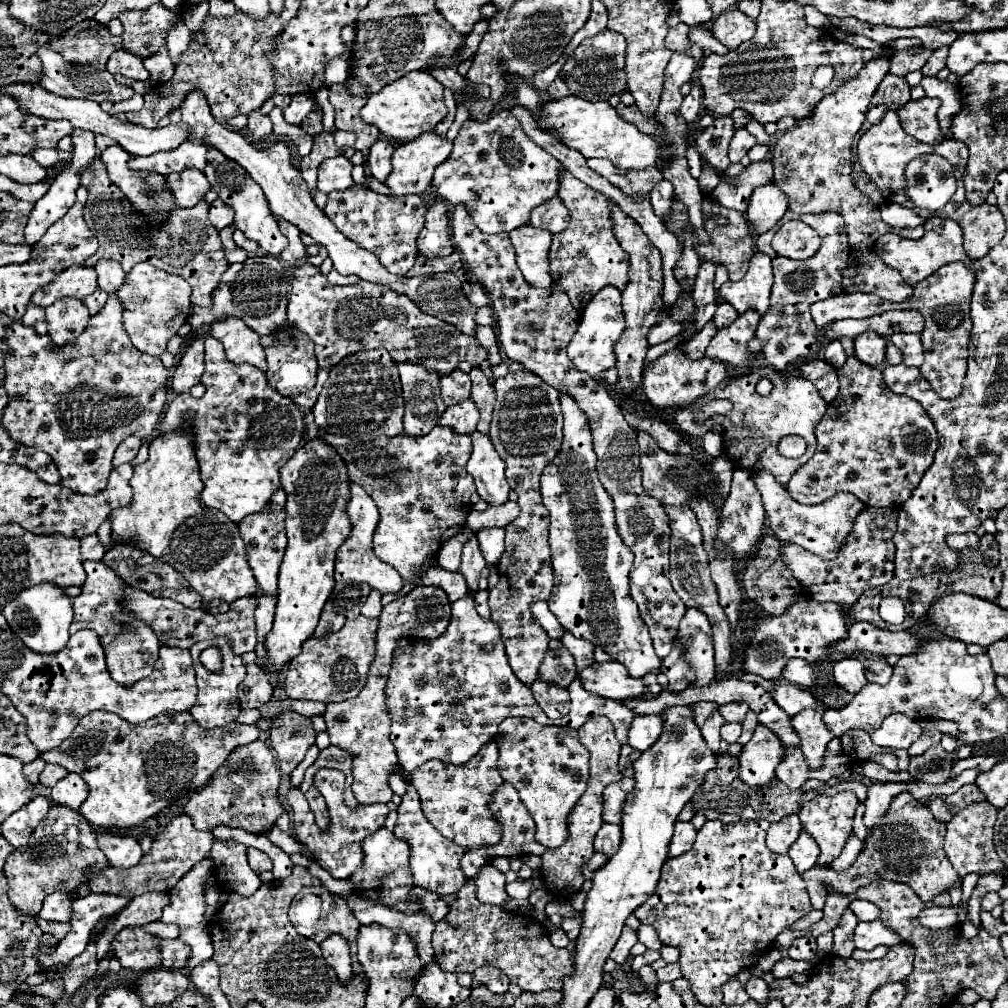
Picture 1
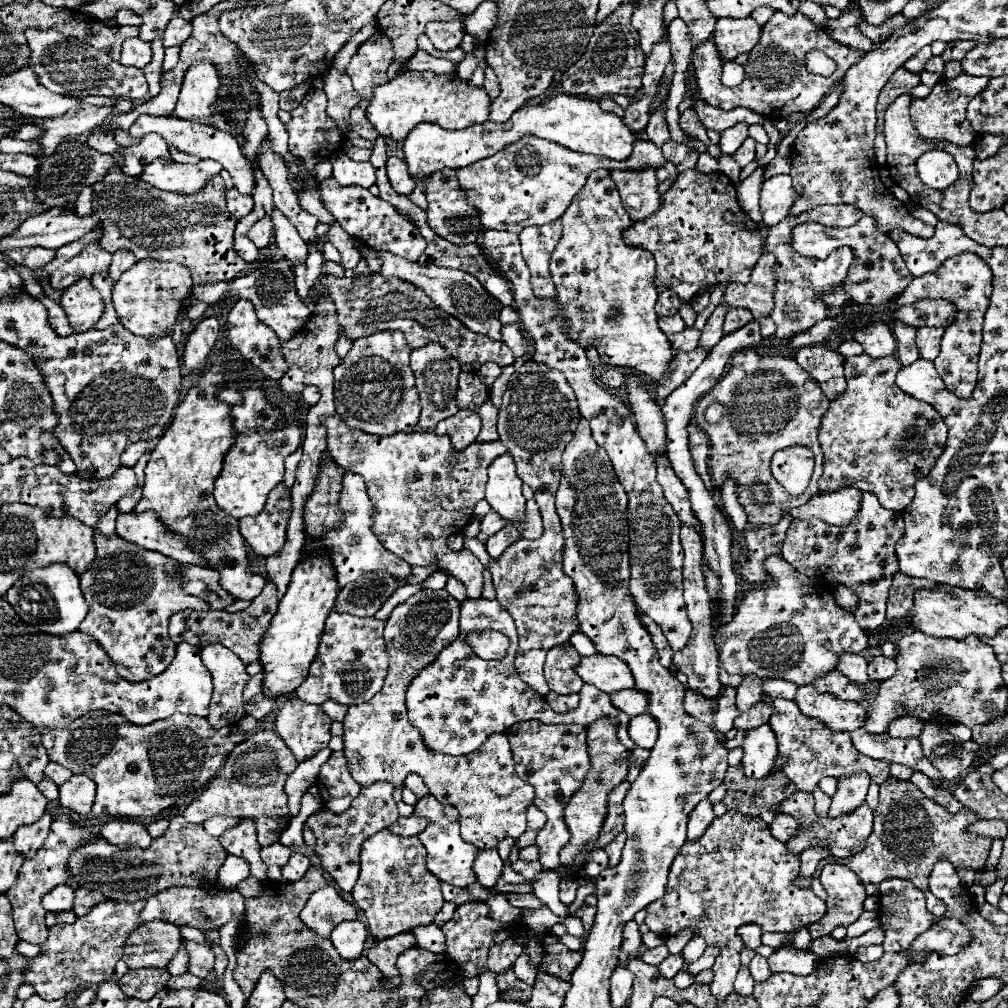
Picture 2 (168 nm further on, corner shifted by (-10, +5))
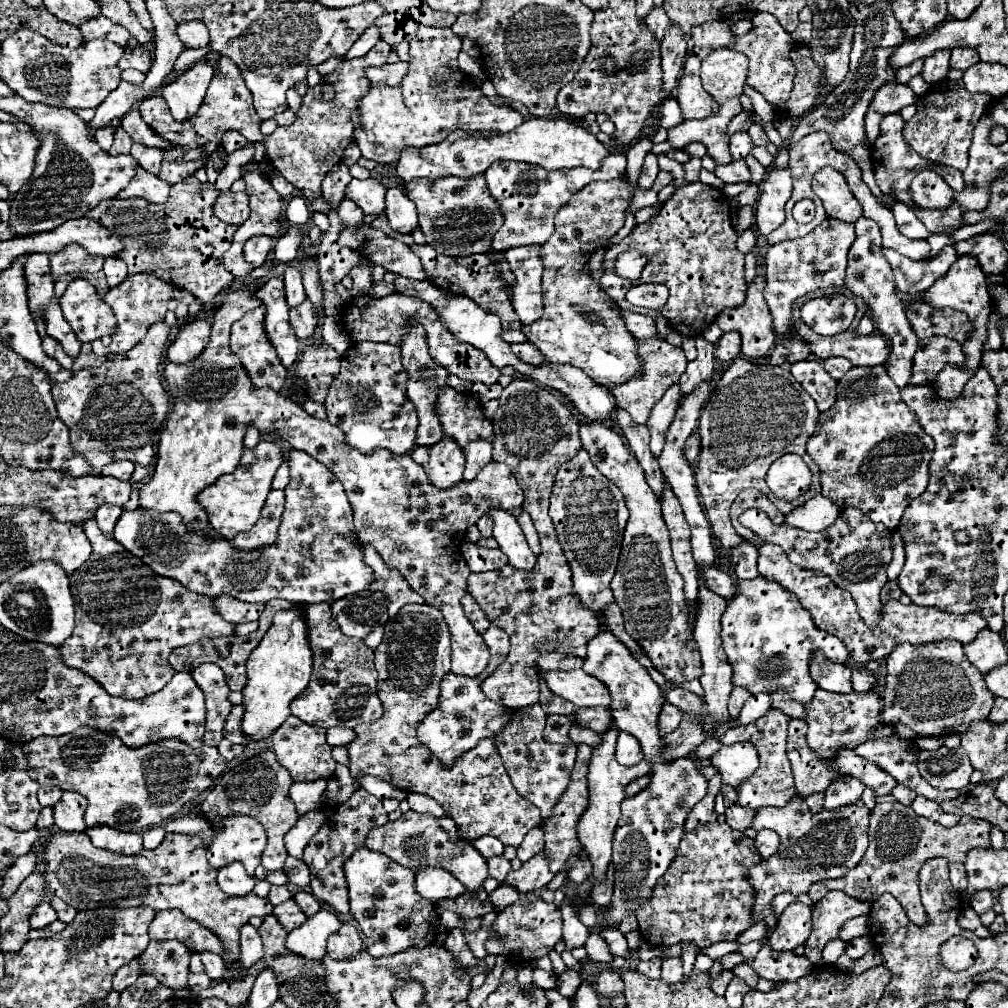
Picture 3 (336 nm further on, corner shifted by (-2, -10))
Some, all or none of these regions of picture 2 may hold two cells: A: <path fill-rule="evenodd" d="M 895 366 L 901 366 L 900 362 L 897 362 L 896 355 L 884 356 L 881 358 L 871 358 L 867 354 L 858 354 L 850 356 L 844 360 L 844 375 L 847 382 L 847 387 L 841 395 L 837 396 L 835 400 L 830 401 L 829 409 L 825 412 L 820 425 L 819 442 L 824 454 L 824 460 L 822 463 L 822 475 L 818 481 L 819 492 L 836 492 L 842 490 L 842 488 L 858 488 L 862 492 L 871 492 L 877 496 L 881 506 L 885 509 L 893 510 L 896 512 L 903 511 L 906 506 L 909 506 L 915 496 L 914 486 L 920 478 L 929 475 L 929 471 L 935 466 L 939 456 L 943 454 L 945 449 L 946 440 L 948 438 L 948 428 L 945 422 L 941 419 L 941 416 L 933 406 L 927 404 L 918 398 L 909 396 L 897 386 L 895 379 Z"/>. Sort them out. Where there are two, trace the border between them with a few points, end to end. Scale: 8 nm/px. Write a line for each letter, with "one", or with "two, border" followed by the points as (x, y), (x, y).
A: one

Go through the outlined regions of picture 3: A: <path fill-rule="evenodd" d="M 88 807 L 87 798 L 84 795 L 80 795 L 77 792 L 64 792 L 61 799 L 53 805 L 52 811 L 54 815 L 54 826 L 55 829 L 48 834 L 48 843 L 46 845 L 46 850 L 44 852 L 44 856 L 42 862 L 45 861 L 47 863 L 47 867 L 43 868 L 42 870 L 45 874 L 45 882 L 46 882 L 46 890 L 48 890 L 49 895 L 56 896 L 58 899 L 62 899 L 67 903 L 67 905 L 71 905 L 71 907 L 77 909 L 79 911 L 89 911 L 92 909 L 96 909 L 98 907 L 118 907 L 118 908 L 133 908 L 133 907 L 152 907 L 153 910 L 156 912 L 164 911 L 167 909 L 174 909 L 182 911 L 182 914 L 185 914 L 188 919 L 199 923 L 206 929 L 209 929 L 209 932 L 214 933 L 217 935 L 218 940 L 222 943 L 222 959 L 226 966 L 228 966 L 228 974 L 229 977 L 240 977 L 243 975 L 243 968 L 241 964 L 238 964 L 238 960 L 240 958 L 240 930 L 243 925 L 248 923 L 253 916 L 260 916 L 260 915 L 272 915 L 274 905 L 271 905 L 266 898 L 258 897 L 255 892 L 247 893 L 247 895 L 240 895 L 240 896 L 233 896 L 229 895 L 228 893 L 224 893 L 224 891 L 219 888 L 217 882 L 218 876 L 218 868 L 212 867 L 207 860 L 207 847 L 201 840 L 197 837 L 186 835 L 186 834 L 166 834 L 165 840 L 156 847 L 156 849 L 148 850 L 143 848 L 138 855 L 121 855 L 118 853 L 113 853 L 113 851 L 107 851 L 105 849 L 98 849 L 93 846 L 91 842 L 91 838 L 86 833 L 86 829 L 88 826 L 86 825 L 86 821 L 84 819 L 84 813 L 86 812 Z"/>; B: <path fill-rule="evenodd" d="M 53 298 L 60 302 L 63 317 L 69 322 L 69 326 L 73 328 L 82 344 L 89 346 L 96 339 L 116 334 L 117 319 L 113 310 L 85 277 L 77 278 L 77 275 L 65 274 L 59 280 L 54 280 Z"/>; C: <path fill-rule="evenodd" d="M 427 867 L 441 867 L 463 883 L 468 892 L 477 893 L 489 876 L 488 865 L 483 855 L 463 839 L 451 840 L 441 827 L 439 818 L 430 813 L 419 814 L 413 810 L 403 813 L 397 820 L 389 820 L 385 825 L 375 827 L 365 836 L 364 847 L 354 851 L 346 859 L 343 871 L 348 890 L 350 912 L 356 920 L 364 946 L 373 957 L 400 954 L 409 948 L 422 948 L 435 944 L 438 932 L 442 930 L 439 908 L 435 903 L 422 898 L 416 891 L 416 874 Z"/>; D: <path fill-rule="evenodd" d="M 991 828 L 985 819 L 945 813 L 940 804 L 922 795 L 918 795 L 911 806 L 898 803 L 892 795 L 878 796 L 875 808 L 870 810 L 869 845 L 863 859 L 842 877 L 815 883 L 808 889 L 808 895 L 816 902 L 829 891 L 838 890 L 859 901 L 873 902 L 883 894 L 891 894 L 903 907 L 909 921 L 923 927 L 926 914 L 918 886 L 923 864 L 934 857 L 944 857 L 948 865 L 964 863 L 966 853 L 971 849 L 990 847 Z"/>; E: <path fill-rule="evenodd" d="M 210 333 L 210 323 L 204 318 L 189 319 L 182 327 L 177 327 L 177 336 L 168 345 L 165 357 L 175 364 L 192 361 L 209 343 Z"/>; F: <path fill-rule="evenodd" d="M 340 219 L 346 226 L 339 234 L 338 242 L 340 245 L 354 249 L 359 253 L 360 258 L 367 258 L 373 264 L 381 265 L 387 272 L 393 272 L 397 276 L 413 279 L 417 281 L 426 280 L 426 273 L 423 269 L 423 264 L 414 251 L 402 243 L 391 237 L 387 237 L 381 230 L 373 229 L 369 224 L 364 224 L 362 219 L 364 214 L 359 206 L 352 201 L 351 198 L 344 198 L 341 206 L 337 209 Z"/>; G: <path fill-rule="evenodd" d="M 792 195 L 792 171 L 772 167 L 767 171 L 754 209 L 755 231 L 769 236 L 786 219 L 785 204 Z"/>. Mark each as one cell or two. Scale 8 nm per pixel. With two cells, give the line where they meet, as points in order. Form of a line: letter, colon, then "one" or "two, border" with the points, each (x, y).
A: two, border (55, 829), (70, 831), (85, 832)
B: two, border (78, 278), (73, 279), (67, 285), (59, 300)
C: two, border (364, 847), (366, 846), (371, 850), (384, 854), (399, 865), (407, 867), (415, 874)
D: two, border (909, 806), (919, 814), (943, 825), (956, 824), (961, 816)
E: one
F: one
G: one

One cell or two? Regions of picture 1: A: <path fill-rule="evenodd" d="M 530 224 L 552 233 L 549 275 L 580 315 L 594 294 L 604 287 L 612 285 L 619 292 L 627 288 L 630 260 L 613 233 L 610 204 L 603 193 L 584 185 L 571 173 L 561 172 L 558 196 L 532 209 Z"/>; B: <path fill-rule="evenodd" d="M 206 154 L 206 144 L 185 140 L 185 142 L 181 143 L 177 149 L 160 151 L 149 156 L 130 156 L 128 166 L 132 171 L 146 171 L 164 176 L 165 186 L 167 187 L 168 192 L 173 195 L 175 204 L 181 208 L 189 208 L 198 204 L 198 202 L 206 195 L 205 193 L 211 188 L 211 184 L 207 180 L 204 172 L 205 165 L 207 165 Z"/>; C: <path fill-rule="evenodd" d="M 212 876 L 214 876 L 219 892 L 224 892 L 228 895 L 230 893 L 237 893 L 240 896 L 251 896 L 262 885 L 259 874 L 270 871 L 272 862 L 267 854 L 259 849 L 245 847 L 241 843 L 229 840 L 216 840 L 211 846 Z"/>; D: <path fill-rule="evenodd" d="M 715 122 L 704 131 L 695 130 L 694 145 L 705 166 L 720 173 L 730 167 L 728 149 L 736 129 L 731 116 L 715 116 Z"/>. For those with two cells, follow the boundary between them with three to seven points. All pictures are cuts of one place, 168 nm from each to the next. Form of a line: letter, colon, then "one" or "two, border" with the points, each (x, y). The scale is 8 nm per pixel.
A: two, border (558, 195), (558, 199), (567, 210), (569, 220), (565, 228), (552, 234)
B: two, border (203, 170), (189, 167), (180, 172), (171, 172), (164, 176)
C: two, border (247, 848), (245, 850), (247, 862), (258, 874)
D: one

